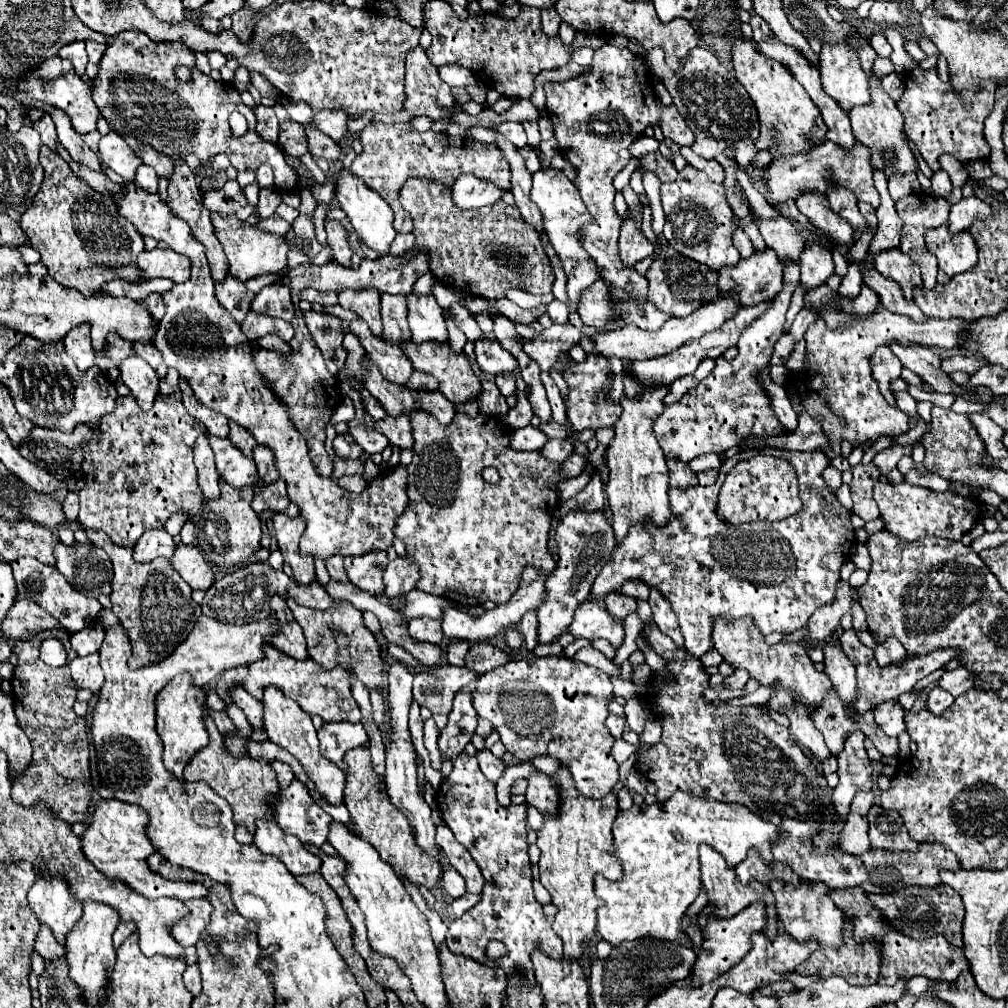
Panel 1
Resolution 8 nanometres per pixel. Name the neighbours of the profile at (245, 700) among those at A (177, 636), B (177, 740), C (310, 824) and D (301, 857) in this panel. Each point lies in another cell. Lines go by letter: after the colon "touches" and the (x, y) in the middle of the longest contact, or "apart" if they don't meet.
A: apart
B: apart
C: apart
D: apart

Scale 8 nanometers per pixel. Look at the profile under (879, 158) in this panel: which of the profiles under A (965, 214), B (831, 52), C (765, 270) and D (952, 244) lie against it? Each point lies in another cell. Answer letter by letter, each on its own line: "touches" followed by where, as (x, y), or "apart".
A: apart
B: touches (869, 94)
C: apart
D: apart

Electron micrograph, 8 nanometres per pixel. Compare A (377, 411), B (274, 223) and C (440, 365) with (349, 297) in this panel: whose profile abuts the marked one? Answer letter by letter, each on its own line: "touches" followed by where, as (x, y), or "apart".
A: apart
B: apart
C: apart

